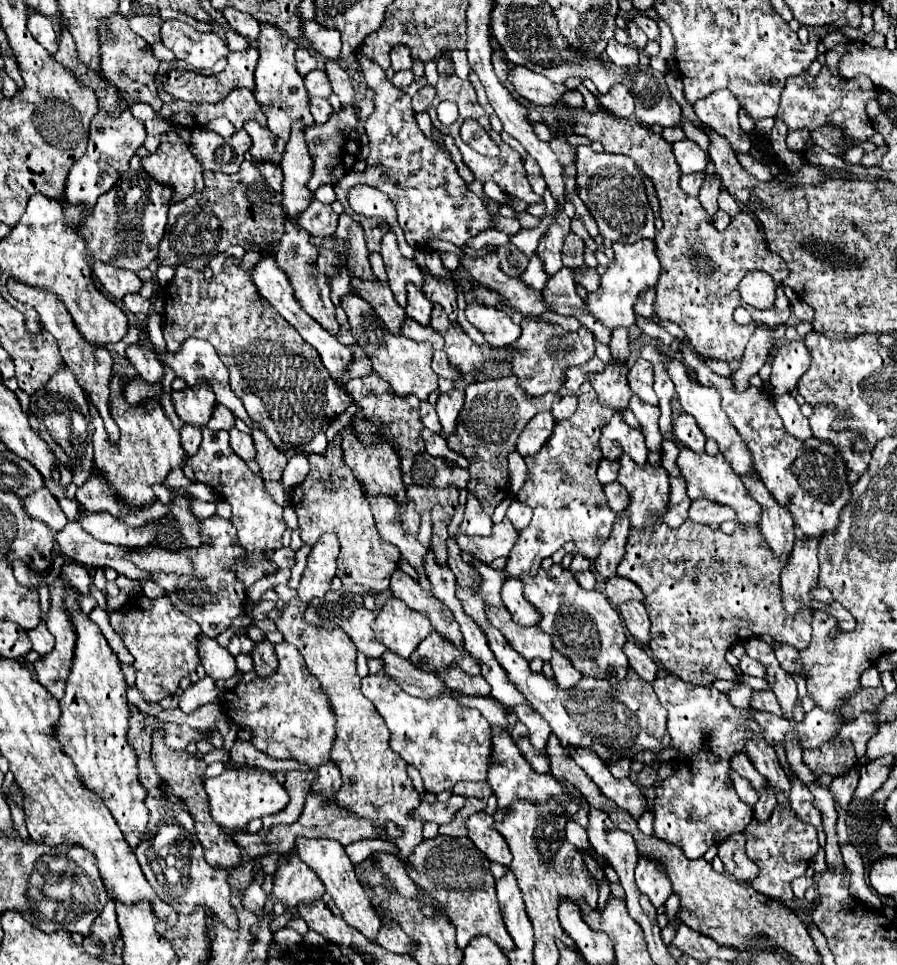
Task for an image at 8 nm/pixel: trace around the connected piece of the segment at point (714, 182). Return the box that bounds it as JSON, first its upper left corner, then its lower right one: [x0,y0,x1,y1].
[697,176,721,222]

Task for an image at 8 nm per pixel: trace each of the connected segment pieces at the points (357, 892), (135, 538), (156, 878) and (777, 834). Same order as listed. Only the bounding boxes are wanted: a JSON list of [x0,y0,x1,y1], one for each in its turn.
[[295,838,379,940],[79,510,155,548],[135,798,237,930],[745,806,817,900]]

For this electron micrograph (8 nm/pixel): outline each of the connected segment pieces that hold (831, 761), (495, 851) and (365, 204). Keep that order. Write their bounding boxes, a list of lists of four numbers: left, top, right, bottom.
[[803,740,857,776],[465,812,511,866],[347,184,413,258]]

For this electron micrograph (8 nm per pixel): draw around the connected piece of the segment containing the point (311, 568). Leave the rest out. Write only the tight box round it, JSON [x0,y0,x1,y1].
[297,534,339,602]

